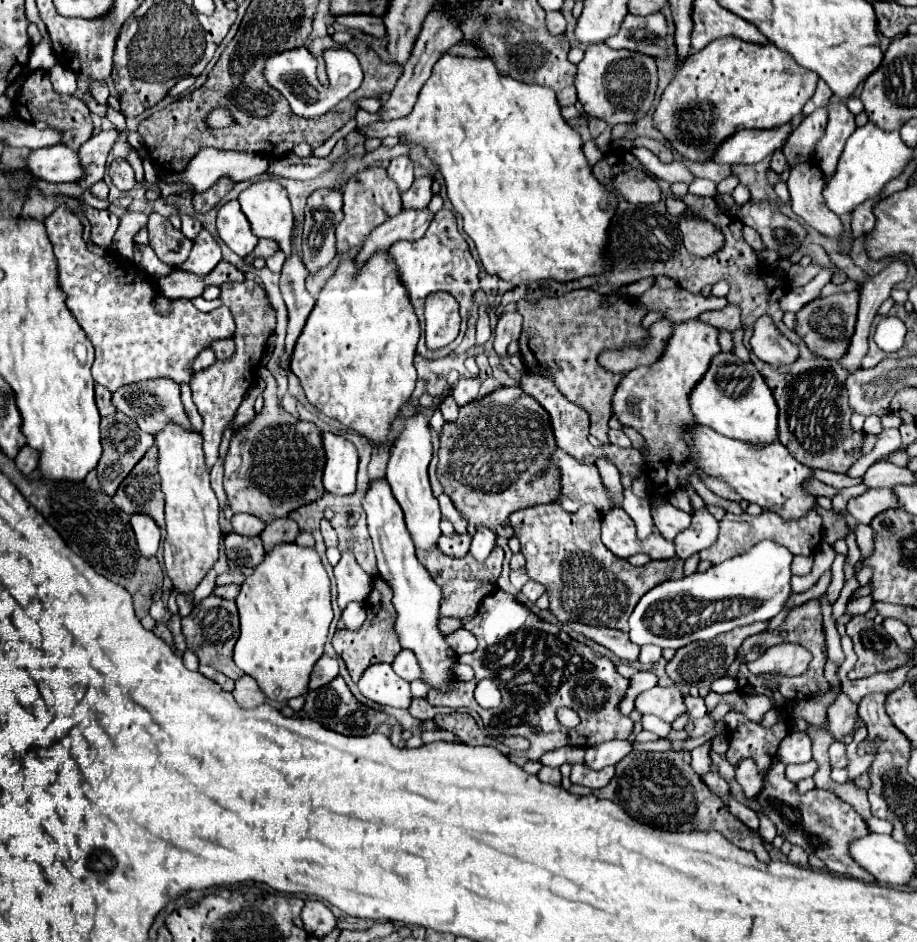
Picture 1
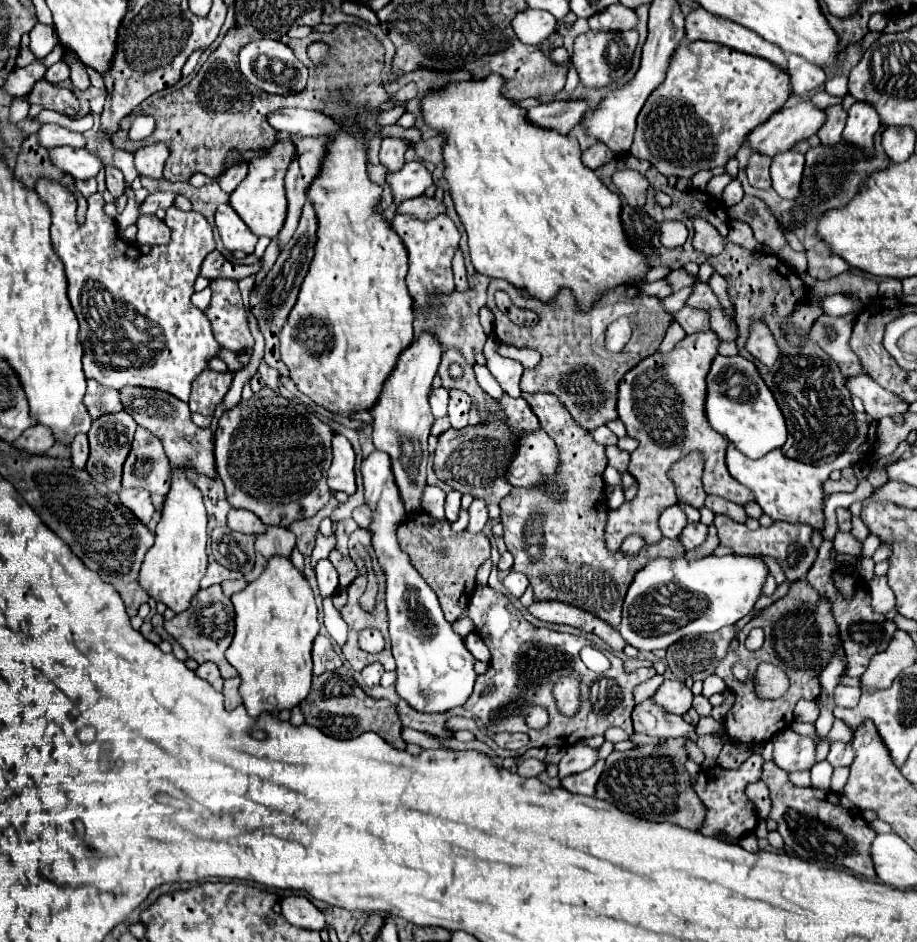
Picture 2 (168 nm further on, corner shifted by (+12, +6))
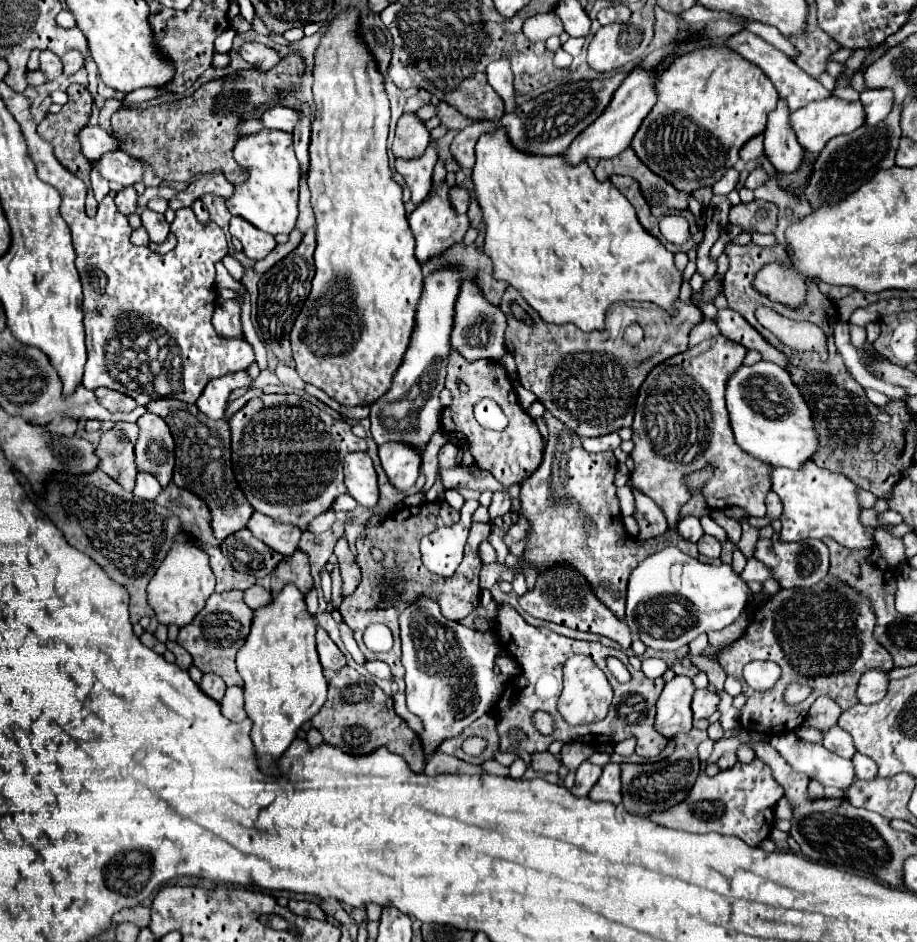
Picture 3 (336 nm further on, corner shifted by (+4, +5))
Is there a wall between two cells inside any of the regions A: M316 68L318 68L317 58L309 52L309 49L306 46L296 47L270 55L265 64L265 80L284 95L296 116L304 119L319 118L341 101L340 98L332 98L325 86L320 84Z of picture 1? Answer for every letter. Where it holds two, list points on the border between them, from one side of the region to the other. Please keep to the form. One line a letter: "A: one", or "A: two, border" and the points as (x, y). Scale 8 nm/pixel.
A: one

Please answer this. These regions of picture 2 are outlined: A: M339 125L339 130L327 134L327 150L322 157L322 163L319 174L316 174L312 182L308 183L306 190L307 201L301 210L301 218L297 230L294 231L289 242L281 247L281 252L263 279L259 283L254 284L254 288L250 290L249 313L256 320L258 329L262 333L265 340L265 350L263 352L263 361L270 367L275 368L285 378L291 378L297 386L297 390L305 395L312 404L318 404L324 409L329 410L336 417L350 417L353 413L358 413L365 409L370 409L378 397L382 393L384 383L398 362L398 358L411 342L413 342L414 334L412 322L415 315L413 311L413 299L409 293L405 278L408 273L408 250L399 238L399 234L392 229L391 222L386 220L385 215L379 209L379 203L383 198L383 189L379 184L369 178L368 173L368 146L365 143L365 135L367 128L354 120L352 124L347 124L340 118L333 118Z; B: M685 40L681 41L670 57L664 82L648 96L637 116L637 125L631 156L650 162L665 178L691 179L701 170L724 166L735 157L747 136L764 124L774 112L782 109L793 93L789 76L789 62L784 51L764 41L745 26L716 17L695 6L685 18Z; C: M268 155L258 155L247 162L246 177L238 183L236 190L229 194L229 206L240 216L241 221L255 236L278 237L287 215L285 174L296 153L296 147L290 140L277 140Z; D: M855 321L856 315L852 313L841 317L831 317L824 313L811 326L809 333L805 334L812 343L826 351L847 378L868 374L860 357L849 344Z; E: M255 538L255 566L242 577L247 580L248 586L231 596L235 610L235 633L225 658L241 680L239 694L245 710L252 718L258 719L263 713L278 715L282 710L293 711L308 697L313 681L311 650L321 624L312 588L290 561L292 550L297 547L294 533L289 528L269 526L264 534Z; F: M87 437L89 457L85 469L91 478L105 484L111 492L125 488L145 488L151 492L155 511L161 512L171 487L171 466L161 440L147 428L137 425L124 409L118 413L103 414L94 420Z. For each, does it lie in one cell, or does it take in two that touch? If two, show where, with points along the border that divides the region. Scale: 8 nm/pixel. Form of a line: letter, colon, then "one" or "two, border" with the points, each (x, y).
A: two, border (307, 200), (315, 212), (317, 222), (313, 256), (278, 337), (280, 359), (291, 377)
B: two, border (685, 40), (706, 40), (726, 45), (753, 56), (763, 57), (788, 73)
C: one
D: one
E: two, border (289, 559), (283, 556), (274, 556), (265, 565), (262, 573), (248, 583)
F: two, border (137, 425), (130, 449), (122, 466), (121, 488)

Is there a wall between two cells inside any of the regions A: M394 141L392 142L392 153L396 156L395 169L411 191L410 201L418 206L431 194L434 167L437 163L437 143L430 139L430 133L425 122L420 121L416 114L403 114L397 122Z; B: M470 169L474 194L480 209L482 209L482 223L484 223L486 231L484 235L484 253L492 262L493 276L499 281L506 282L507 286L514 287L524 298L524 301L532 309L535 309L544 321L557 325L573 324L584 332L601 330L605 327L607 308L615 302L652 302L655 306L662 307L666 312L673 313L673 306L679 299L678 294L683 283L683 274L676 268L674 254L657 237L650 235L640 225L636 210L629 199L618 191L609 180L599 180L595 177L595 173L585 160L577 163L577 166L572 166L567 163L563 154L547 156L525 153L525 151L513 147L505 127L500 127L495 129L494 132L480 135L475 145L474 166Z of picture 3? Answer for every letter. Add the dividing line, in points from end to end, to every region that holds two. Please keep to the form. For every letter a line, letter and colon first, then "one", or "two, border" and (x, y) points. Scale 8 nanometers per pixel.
A: two, border (431, 140), (425, 151), (416, 158), (396, 158)
B: one

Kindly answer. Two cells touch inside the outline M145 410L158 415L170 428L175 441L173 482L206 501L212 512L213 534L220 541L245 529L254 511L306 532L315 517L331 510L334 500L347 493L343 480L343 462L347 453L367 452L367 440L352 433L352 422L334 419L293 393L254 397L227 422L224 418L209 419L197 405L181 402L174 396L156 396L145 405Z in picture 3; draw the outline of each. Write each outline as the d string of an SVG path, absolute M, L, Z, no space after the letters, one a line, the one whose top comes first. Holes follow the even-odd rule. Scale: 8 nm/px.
M280 394L254 397L230 417L231 464L236 482L254 511L272 517L274 521L298 527L306 532L309 523L332 509L334 500L346 494L343 462L347 453L367 452L367 440L351 431L352 422L334 419L316 405L297 394Z
M154 397L145 405L145 410L158 415L167 423L175 441L175 467L173 482L178 487L202 497L212 512L212 530L218 540L246 528L254 513L242 494L231 464L231 432L224 418L209 419L197 405L181 402L178 398Z

